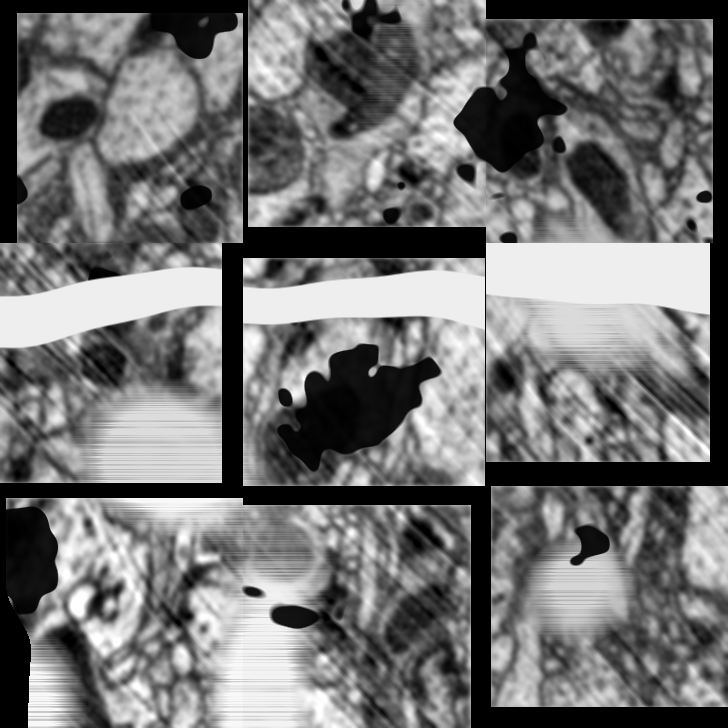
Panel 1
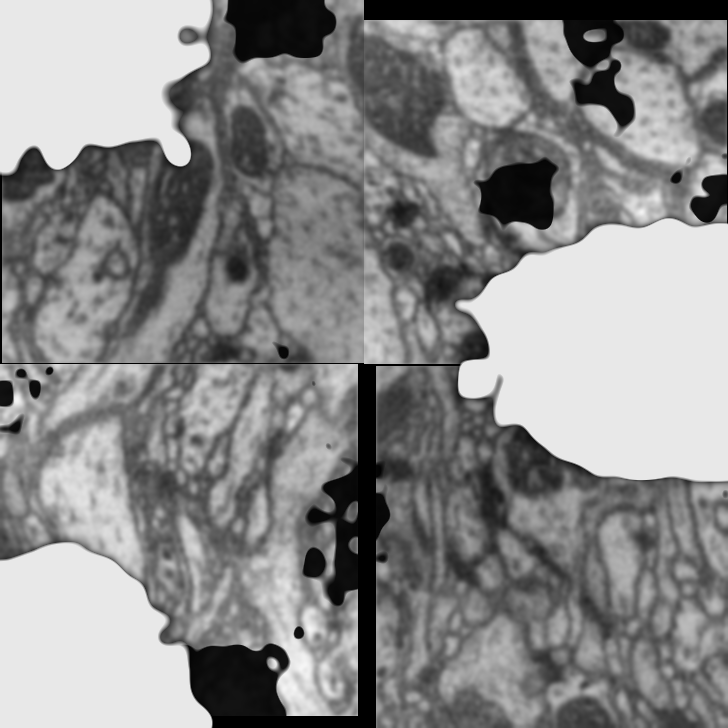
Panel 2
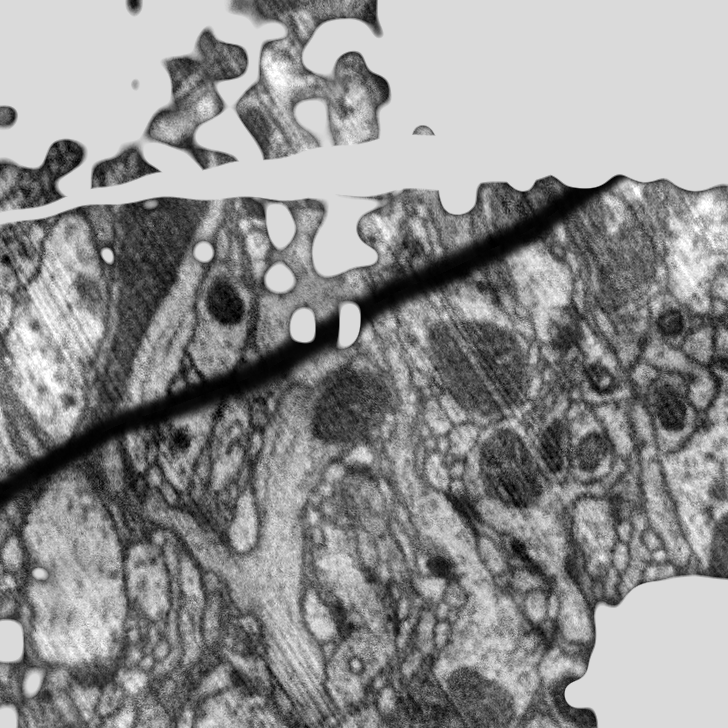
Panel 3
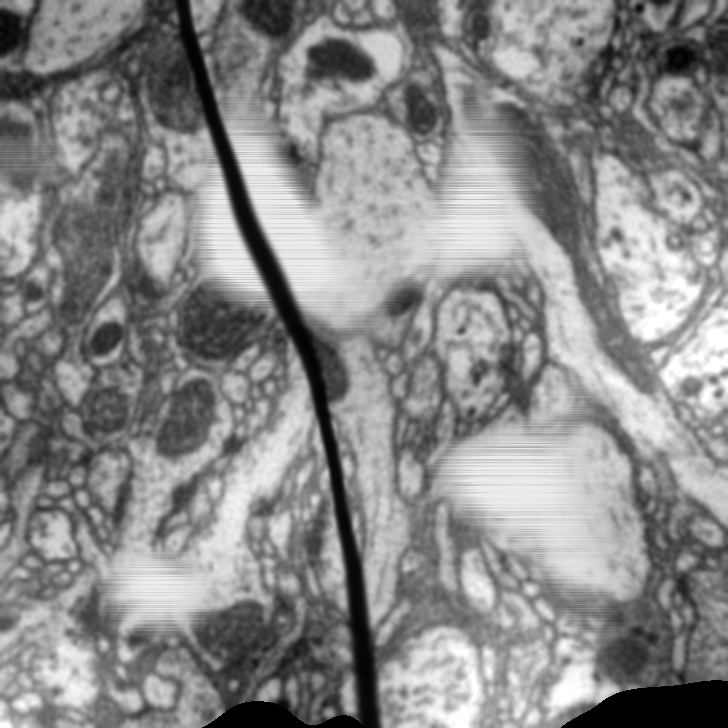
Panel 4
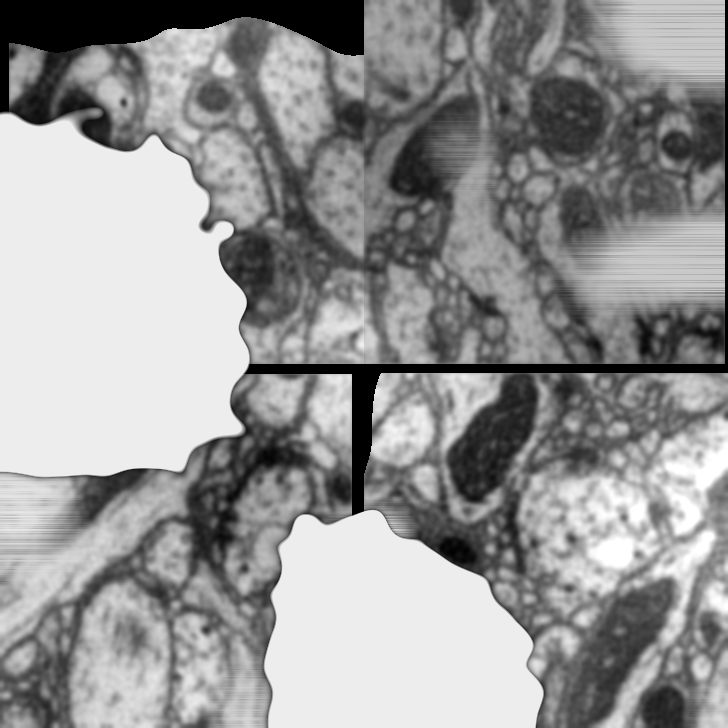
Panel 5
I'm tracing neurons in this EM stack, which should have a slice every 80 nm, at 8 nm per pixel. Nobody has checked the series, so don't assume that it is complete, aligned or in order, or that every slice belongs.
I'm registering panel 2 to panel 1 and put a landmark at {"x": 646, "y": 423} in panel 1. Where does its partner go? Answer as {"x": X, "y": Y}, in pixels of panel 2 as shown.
{"x": 142, "y": 413}

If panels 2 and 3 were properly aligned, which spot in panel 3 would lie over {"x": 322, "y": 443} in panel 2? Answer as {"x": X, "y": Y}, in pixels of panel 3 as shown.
{"x": 299, "y": 441}

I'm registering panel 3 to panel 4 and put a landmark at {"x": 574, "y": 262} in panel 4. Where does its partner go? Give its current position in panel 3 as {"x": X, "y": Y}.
{"x": 129, "y": 354}

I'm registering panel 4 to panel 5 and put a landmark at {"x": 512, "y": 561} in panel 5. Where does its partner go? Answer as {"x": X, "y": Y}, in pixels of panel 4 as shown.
{"x": 617, "y": 70}

